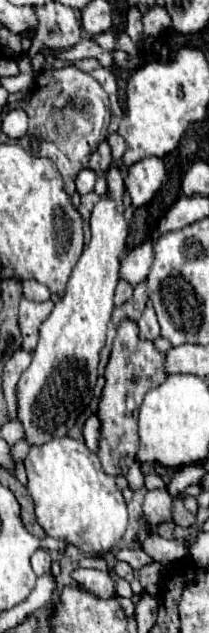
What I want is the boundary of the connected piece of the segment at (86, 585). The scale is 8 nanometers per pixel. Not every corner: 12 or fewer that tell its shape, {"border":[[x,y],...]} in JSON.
{"border":[[74,569],[72,579],[100,599],[114,595],[108,573]]}

